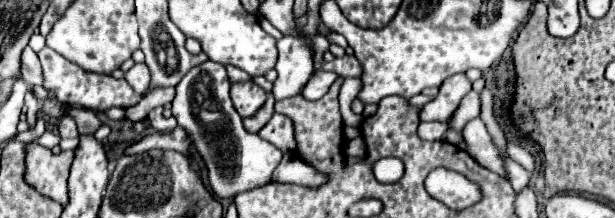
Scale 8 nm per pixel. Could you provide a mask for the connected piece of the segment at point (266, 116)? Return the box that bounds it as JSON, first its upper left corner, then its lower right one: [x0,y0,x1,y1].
[244,96,274,132]

